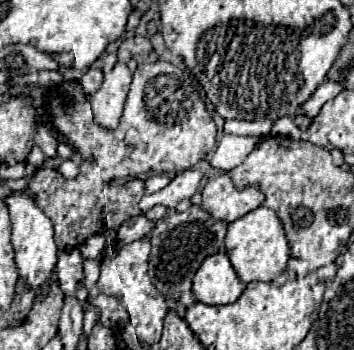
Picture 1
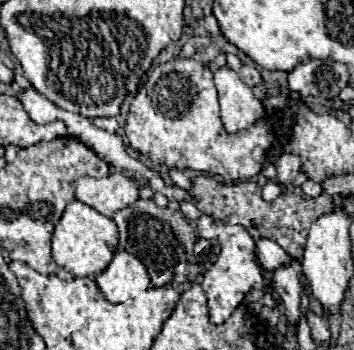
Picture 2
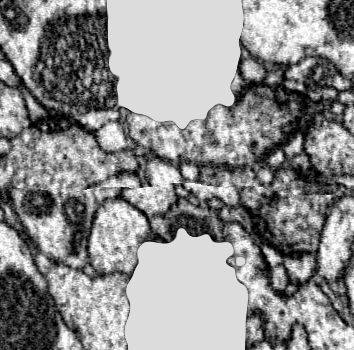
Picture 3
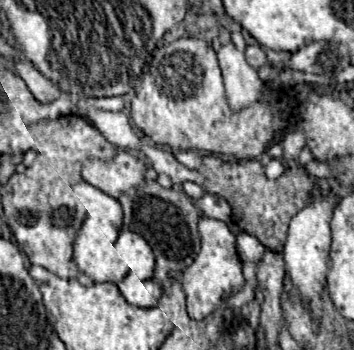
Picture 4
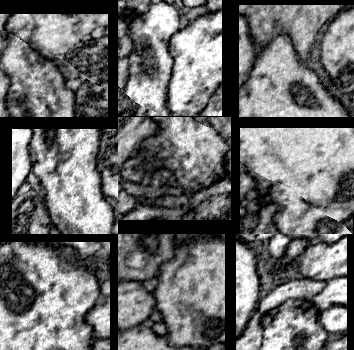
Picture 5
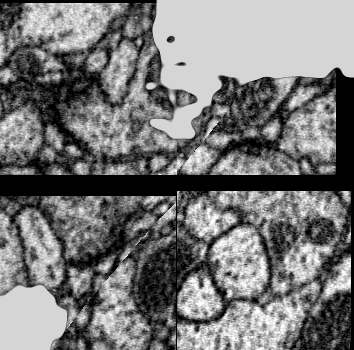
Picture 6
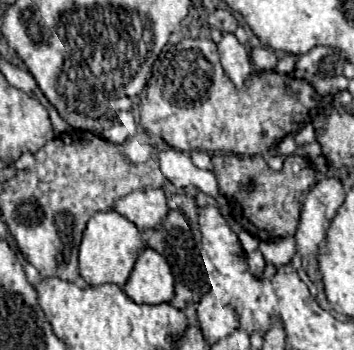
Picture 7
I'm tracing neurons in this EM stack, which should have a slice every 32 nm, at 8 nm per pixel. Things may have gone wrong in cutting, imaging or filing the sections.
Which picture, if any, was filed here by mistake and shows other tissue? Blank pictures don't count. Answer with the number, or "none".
5

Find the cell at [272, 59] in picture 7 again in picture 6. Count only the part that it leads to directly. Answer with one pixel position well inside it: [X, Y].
[96, 60]

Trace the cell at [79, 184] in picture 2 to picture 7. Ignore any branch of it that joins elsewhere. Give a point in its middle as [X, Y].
[148, 209]

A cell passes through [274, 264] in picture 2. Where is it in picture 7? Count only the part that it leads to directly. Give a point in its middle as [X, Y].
[250, 243]

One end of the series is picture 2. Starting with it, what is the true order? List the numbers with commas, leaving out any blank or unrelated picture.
2, 4, 1, 6, 3, 7

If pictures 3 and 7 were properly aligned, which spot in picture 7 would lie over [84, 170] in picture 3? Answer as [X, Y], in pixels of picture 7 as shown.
[108, 183]

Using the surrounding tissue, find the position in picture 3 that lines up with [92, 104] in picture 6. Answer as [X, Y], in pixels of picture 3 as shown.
[253, 113]

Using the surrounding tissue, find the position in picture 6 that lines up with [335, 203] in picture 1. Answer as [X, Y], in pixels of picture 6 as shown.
[318, 220]

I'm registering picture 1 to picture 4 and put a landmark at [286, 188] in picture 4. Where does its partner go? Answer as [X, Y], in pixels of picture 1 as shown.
[56, 189]

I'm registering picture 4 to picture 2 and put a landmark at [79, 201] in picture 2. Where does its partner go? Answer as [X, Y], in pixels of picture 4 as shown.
[83, 181]

